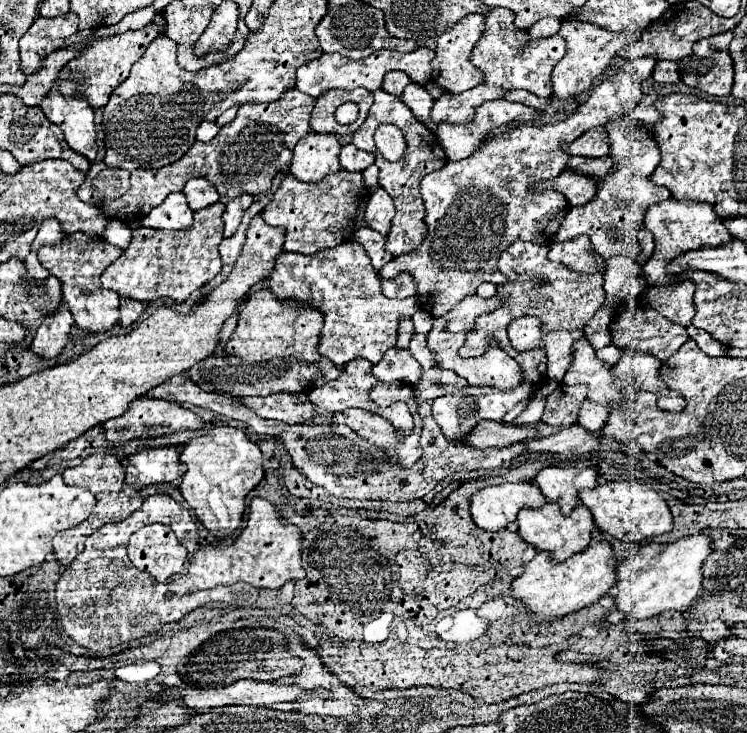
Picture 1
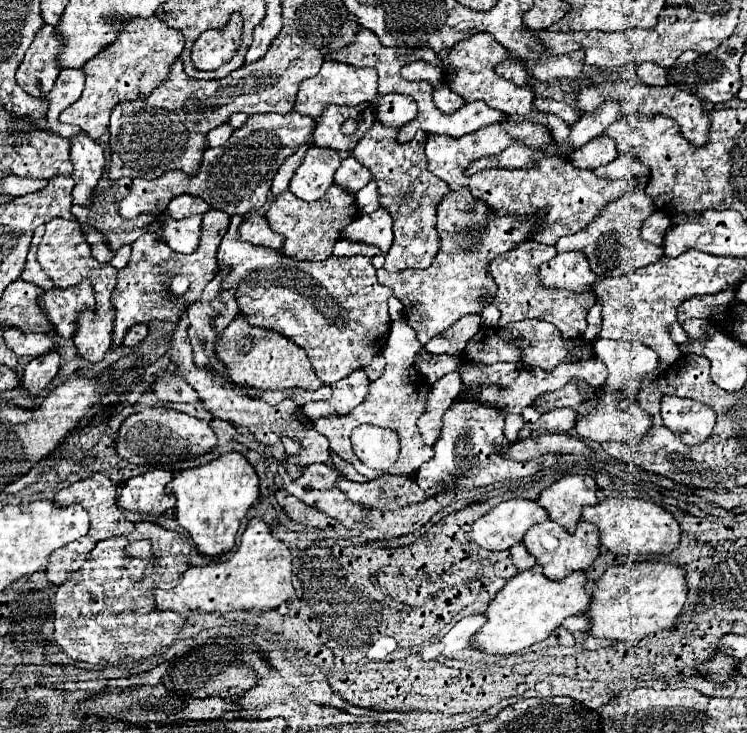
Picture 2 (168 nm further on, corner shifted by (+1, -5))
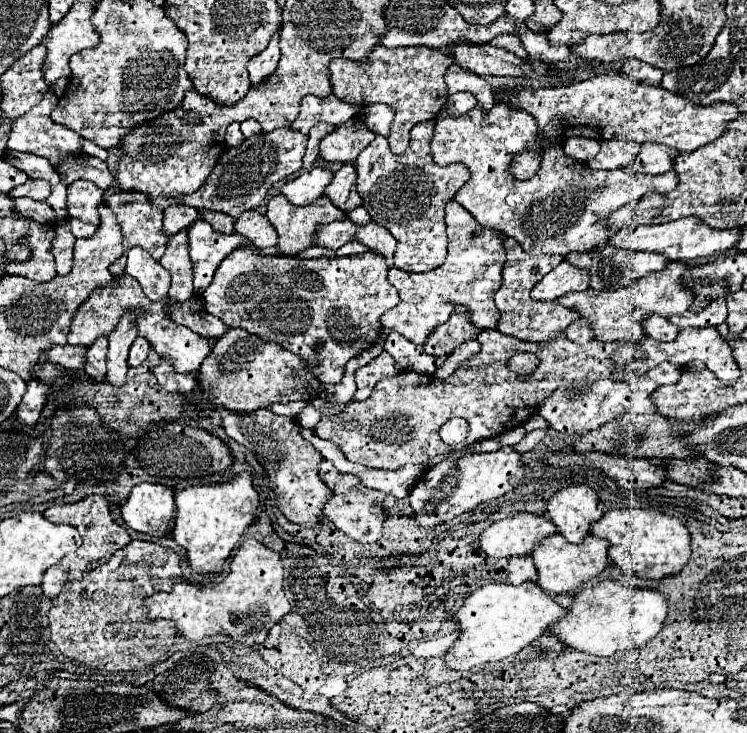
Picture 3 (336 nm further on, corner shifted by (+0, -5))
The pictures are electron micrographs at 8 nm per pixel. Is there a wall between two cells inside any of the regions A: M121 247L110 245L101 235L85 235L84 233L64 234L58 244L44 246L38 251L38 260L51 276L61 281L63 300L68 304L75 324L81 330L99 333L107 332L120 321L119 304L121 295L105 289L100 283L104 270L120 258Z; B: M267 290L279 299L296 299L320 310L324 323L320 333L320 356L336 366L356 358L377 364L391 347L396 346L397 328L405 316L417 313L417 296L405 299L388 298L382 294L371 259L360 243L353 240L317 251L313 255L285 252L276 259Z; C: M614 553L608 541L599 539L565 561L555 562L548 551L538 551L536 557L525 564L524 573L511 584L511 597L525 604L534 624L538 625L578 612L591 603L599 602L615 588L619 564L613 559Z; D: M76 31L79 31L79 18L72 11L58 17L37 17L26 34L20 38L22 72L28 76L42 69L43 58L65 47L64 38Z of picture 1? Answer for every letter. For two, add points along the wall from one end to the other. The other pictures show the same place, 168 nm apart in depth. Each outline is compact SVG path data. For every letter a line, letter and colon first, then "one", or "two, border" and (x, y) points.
A: one
B: one
C: one
D: one

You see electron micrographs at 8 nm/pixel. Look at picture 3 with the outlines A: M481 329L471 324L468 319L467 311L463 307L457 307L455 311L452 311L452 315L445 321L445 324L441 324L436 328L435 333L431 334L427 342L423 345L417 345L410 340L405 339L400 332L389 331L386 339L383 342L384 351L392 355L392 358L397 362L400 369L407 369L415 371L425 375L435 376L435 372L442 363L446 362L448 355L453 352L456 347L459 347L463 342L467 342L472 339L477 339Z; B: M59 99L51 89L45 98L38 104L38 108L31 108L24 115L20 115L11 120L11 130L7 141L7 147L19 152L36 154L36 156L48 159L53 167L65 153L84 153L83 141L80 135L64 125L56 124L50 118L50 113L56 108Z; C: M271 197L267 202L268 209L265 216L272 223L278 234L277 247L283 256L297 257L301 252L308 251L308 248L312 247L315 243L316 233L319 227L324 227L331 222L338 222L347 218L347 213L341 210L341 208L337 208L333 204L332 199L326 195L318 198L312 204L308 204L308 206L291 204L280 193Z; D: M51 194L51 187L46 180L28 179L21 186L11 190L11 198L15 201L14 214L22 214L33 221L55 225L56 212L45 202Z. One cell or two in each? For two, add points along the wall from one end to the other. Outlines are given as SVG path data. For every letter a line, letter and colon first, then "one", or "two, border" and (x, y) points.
A: two, border (423, 345), (423, 349), (433, 356), (447, 355)
B: one
C: one
D: two, border (14, 200), (18, 196), (27, 196), (35, 200), (44, 201)

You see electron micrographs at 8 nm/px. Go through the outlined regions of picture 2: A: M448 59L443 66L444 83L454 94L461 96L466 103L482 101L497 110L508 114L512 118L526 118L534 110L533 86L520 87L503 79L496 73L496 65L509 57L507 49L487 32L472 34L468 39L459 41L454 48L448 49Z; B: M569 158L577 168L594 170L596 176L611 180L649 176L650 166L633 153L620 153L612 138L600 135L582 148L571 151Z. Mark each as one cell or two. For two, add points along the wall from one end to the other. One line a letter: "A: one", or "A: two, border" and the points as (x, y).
A: one
B: two, border (619, 152), (615, 159), (593, 169)

